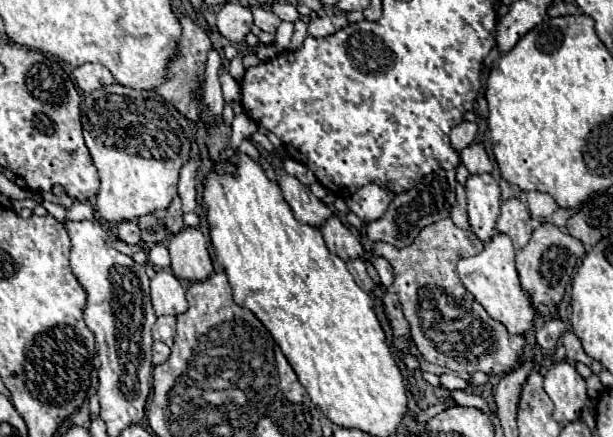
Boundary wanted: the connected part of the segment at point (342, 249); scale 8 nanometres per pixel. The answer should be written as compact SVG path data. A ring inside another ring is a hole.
M337 216L329 218L321 226L321 234L325 236L327 248L335 256L339 256L341 260L349 262L349 260L355 260L355 258L361 258L363 256L363 246L359 244L357 236Z

